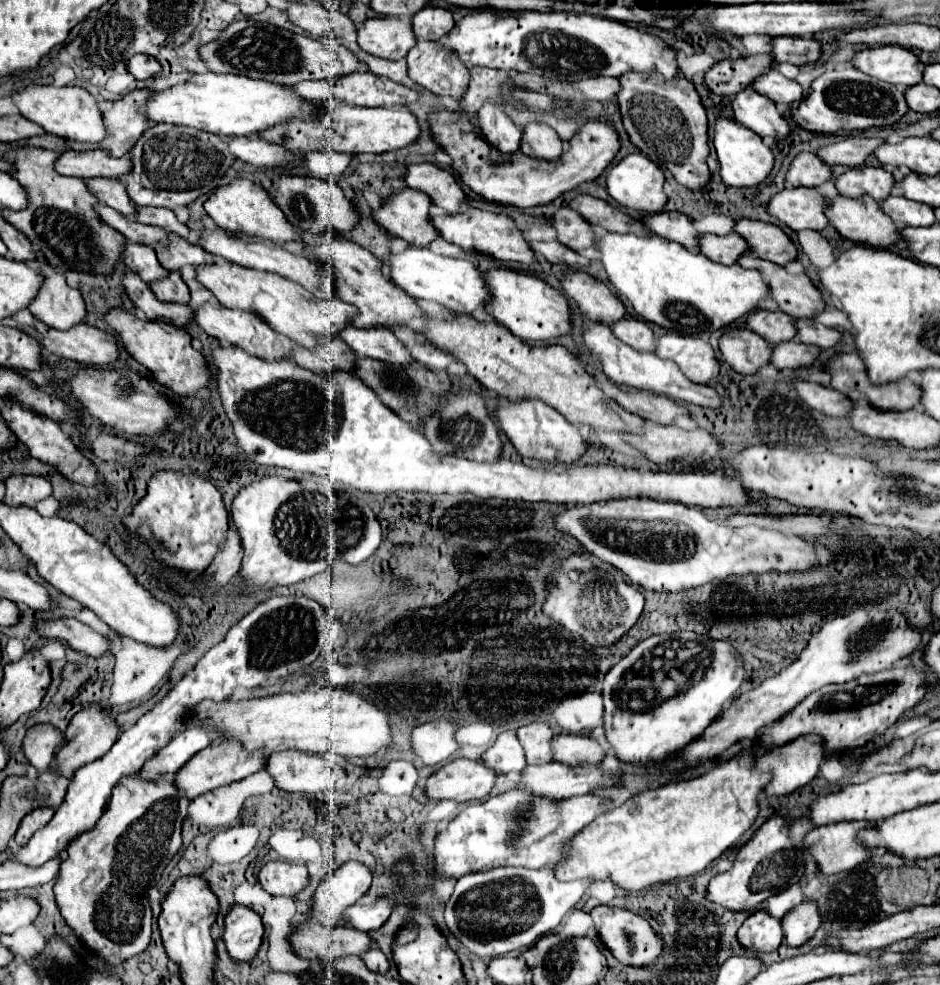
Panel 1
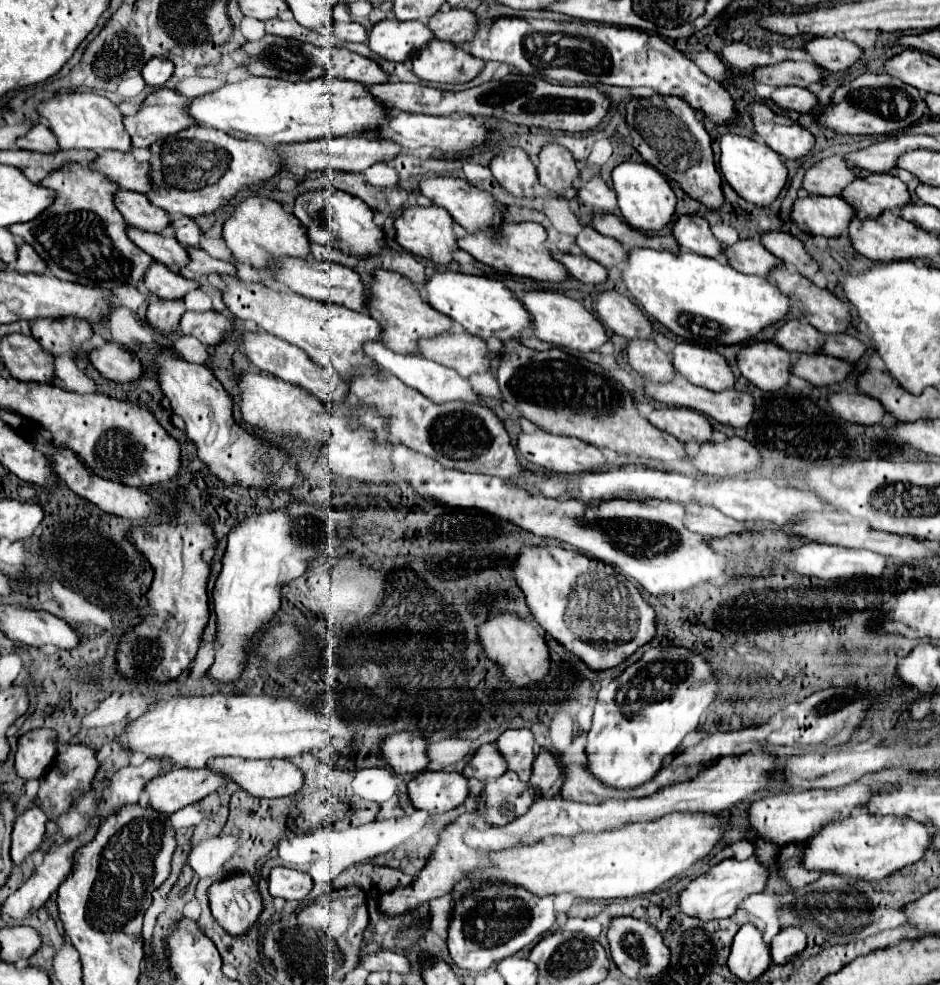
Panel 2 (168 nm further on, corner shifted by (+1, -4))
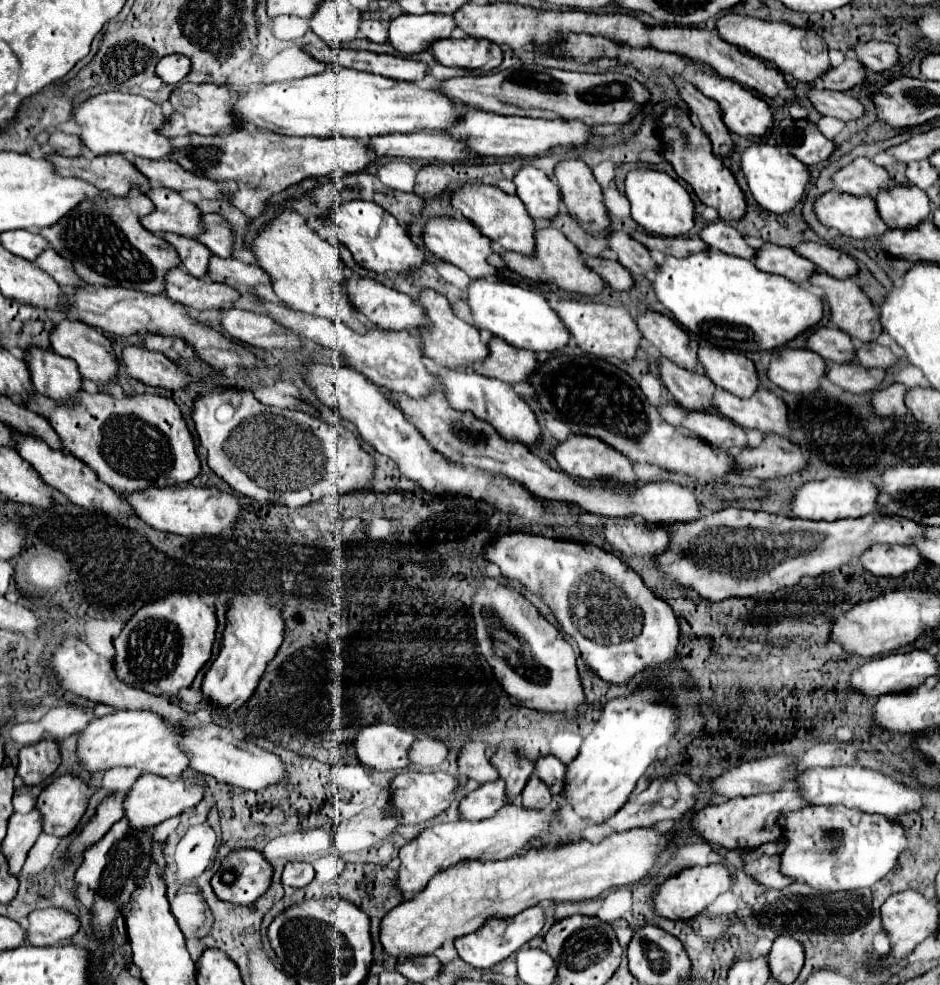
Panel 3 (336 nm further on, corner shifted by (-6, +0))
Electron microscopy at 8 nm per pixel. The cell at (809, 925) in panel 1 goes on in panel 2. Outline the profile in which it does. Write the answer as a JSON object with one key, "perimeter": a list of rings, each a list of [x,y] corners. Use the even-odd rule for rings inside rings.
{"perimeter":[[[788,926],[784,930],[780,930],[772,944],[770,944],[770,954],[772,954],[772,960],[776,964],[784,964],[784,962],[790,962],[794,960],[798,954],[802,954],[802,950],[806,948],[806,934],[802,928],[798,926]]]}

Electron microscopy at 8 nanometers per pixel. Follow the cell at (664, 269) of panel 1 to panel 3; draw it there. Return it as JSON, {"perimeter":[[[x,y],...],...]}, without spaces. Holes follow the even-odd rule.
{"perimeter":[[[717,250],[681,260],[665,256],[655,272],[653,290],[681,326],[715,348],[735,352],[775,350],[823,318],[823,300],[819,296],[783,276],[753,268],[753,260]]]}

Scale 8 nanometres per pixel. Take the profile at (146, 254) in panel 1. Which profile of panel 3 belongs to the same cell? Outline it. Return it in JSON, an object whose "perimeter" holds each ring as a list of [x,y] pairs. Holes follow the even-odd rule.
{"perimeter":[[[173,268],[165,276],[165,294],[195,310],[223,310],[241,296],[235,288],[207,278],[191,278],[183,268]]]}

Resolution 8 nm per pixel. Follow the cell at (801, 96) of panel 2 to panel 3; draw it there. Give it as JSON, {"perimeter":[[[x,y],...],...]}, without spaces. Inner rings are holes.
{"perimeter":[[[811,88],[809,100],[823,116],[833,116],[843,122],[859,120],[865,116],[865,106],[859,102],[859,98],[855,98],[851,94]]]}

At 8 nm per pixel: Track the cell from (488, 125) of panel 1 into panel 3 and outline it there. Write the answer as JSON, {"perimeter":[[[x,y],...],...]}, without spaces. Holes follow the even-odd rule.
{"perimeter":[[[523,166],[515,174],[513,182],[517,186],[517,196],[525,204],[531,218],[553,220],[561,212],[563,202],[559,196],[559,186],[551,182],[541,170]]]}

